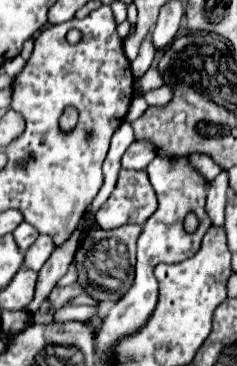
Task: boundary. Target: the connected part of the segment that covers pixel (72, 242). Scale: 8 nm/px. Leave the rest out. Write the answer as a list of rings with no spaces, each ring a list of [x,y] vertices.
[[[78,226],[78,232],[72,234],[72,238],[68,240],[68,244],[64,244],[64,248],[56,248],[52,252],[52,256],[46,260],[46,264],[42,266],[42,270],[38,272],[38,284],[36,284],[36,294],[34,294],[34,300],[26,306],[26,310],[30,314],[34,314],[40,304],[48,298],[48,294],[56,288],[56,282],[66,274],[72,258],[74,258],[74,252],[76,252],[76,242],[78,242],[78,236],[80,236],[80,226]]]

